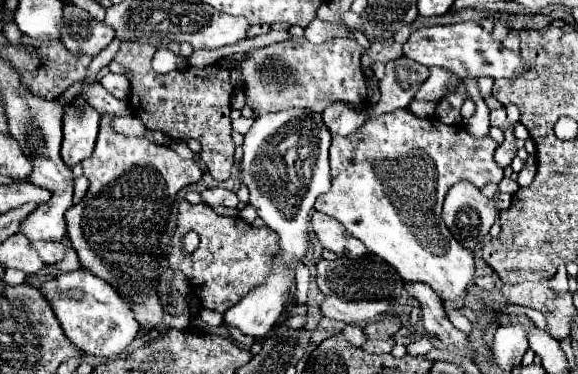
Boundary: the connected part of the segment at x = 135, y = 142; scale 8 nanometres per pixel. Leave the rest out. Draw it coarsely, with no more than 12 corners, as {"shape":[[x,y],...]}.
{"shape":[[102,115],[82,161],[90,189],[66,211],[82,267],[164,317],[160,237],[178,191],[202,179]]}

